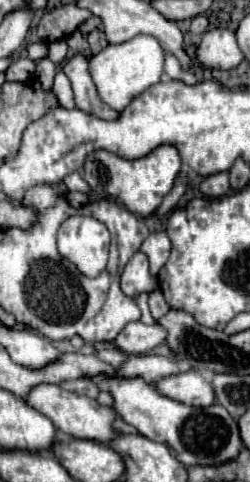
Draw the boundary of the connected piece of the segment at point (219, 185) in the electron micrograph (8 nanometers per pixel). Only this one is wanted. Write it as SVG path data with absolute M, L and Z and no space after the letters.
M214 173L204 177L204 181L200 183L200 191L206 197L222 197L230 193L230 183L228 183L228 173Z

